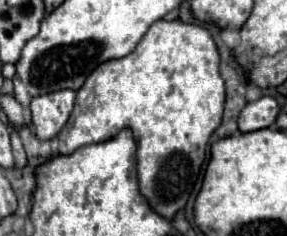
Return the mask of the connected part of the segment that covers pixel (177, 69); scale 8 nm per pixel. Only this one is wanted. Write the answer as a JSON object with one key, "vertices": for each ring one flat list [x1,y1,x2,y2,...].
{"vertices":[[158,20,150,26,138,46,124,58,108,60,100,64,84,82,84,86,76,92,74,110,58,134,60,154,68,156,74,150,110,140,120,130,128,128,136,140,136,158,138,158,138,188,146,202,158,212,162,218,172,220,178,210,182,210,188,202,192,186,198,178,200,166,204,162,206,144,212,132,222,122,226,88,224,80,218,72,220,56,214,46,212,36,194,24,182,24,178,20,166,22]]}

